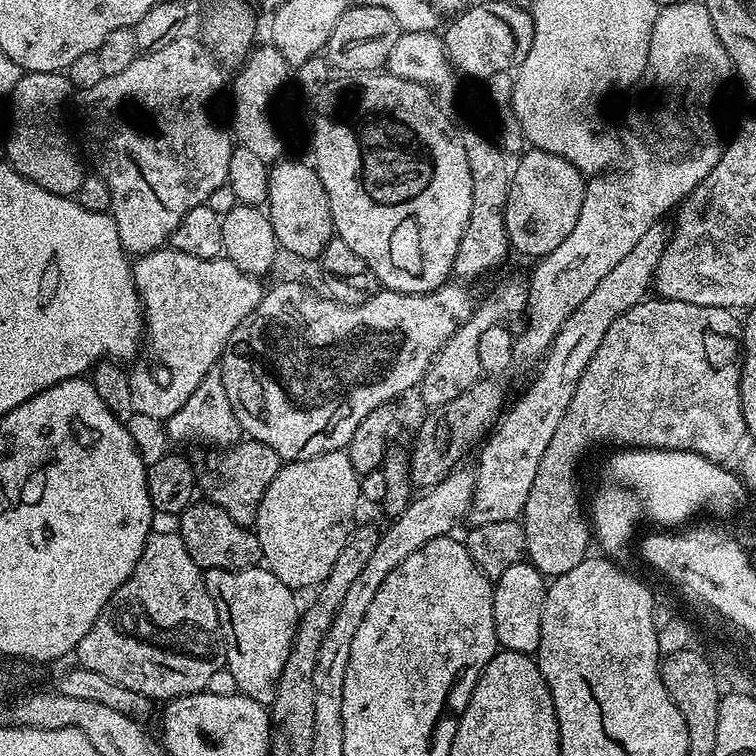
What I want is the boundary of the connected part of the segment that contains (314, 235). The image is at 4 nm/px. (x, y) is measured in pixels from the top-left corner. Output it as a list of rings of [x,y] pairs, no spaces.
[[[288,159],[275,161],[268,174],[268,221],[274,226],[276,243],[283,251],[285,248],[292,256],[316,262],[326,250],[326,242],[334,239],[330,202],[311,163]]]

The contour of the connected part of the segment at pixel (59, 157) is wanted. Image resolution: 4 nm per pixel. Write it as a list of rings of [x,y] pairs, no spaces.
[[[63,71],[58,72],[24,72],[18,78],[18,82],[14,86],[14,90],[10,94],[10,101],[12,100],[12,125],[8,128],[8,141],[4,144],[4,152],[3,155],[6,157],[9,164],[11,164],[12,168],[18,174],[22,174],[22,178],[26,178],[30,182],[34,182],[34,186],[42,186],[42,190],[50,190],[50,194],[58,194],[59,196],[71,196],[75,197],[76,191],[82,186],[82,182],[84,181],[86,175],[86,169],[84,169],[85,161],[82,159],[80,161],[80,156],[76,153],[76,148],[71,144],[70,141],[64,140],[64,132],[60,129],[60,116],[56,112],[60,112],[64,108],[64,103],[68,100],[68,95],[73,94],[74,87],[69,80],[68,76],[65,75]]]

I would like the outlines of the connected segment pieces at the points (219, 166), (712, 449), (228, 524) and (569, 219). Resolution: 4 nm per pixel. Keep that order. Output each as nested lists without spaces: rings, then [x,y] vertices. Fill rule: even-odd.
[[[182,34],[178,38],[174,38],[174,42],[169,42],[167,46],[162,46],[162,50],[154,50],[153,52],[145,52],[139,56],[137,56],[134,62],[130,62],[130,66],[126,66],[126,70],[122,70],[122,74],[110,74],[109,76],[104,76],[100,82],[96,86],[91,86],[89,89],[86,89],[82,92],[82,98],[84,98],[84,136],[88,139],[88,156],[87,159],[90,161],[92,159],[92,164],[94,167],[95,175],[99,176],[100,179],[106,182],[106,186],[110,190],[110,202],[112,203],[110,209],[110,215],[114,218],[114,222],[118,226],[118,234],[120,235],[120,241],[122,242],[122,246],[124,247],[124,251],[129,254],[143,254],[146,252],[153,252],[156,248],[163,248],[165,245],[169,243],[170,237],[172,233],[175,231],[176,227],[182,222],[184,218],[195,207],[202,207],[206,204],[207,199],[210,198],[210,194],[213,193],[219,187],[227,185],[228,183],[228,175],[230,174],[230,154],[232,153],[232,149],[234,147],[234,140],[231,135],[227,131],[224,132],[219,128],[218,125],[215,124],[214,121],[208,117],[208,103],[212,100],[212,95],[215,94],[216,91],[219,90],[220,87],[225,87],[226,84],[226,76],[224,80],[225,73],[222,71],[221,65],[217,62],[217,59],[212,56],[207,48],[201,43],[199,39],[195,35],[188,36],[189,34]]]
[[[645,298],[630,310],[626,310],[606,330],[606,338],[602,338],[602,346],[590,358],[590,366],[582,370],[582,378],[578,378],[578,390],[574,390],[574,398],[570,398],[570,406],[566,406],[566,414],[562,414],[562,422],[558,422],[558,430],[554,438],[550,438],[550,446],[542,454],[542,462],[538,462],[538,474],[534,474],[534,486],[530,486],[530,494],[526,494],[526,506],[522,513],[522,523],[526,534],[526,560],[534,565],[545,578],[555,578],[566,574],[566,570],[574,570],[578,562],[589,555],[588,543],[593,543],[590,531],[590,520],[586,508],[580,505],[580,459],[591,448],[600,448],[603,444],[614,444],[617,449],[659,448],[666,451],[692,451],[702,458],[717,462],[728,462],[736,452],[740,439],[745,439],[744,419],[742,418],[742,402],[740,401],[740,361],[742,359],[742,324],[737,313],[726,308],[714,306],[694,306],[690,302],[677,300],[661,300]]]
[[[193,502],[189,504],[188,509],[181,512],[178,517],[178,531],[182,542],[186,542],[186,551],[190,553],[190,558],[194,558],[194,562],[202,570],[209,568],[254,568],[261,563],[262,546],[258,546],[258,538],[255,531],[251,527],[234,522],[234,518],[230,518],[230,514],[226,514],[226,510],[222,510],[211,502]]]
[[[532,148],[521,158],[515,161],[508,181],[508,197],[506,198],[506,234],[508,243],[524,256],[539,258],[550,254],[554,246],[558,246],[574,230],[574,222],[578,222],[578,210],[582,210],[584,185],[586,177],[578,171],[566,158],[558,158],[558,154],[550,154],[541,148]]]

